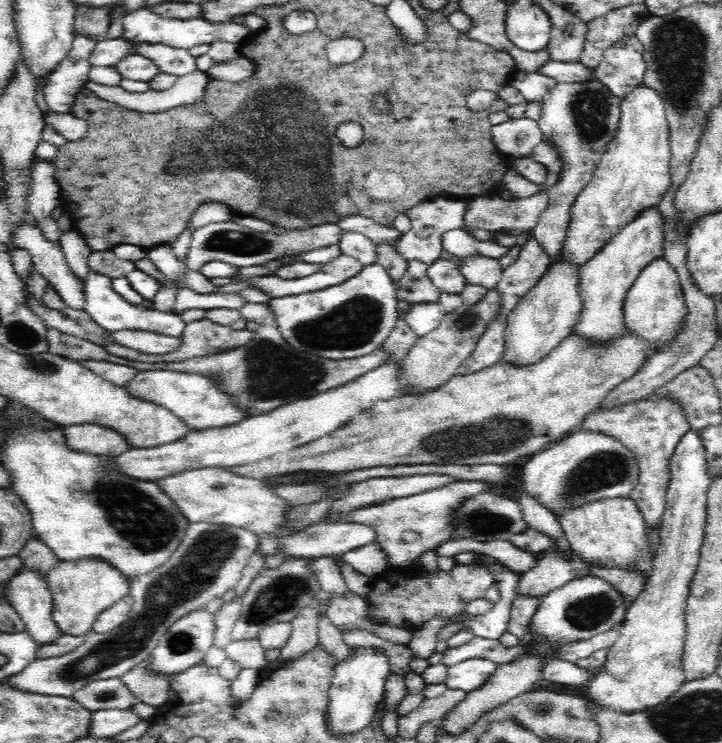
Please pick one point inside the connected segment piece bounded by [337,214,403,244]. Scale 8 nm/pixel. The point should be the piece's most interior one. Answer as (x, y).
(376, 232)

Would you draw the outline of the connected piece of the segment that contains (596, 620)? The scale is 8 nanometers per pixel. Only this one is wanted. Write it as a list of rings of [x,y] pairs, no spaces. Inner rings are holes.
[[[592,574],[582,575],[542,597],[536,614],[531,618],[529,634],[537,638],[545,638],[549,642],[557,642],[557,644],[569,645],[580,640],[587,641],[621,625],[627,608],[624,597],[618,591],[613,590],[603,578]]]

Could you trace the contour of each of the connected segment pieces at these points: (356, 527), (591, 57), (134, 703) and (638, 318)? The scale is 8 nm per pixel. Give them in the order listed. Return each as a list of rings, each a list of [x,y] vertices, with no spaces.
[[[316,522],[312,526],[308,526],[306,530],[302,532],[296,532],[292,536],[286,536],[286,538],[275,538],[272,535],[268,535],[268,538],[260,537],[260,548],[258,548],[258,554],[262,554],[265,558],[274,557],[275,555],[288,555],[292,558],[306,558],[314,559],[317,557],[342,557],[347,552],[362,548],[371,544],[371,542],[377,541],[378,533],[374,531],[372,526],[368,524],[360,524],[354,522],[346,523],[324,523]]]
[[[635,4],[610,11],[588,22],[585,48],[580,58],[581,64],[592,70],[599,66],[604,50],[622,38],[636,34],[638,26],[650,16],[645,4]]]
[[[121,678],[90,682],[72,697],[91,712],[108,708],[132,710],[146,721],[153,721],[159,715],[159,708],[138,700]]]
[[[663,258],[652,260],[636,278],[624,300],[625,322],[629,330],[651,344],[656,352],[668,348],[685,326],[688,307],[676,269]]]

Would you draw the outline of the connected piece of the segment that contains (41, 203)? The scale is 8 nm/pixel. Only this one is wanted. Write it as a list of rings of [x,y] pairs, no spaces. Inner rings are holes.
[[[32,160],[32,193],[28,195],[28,211],[39,225],[46,240],[59,244],[63,235],[56,221],[51,217],[52,210],[60,206],[60,186],[56,181],[54,162]]]

